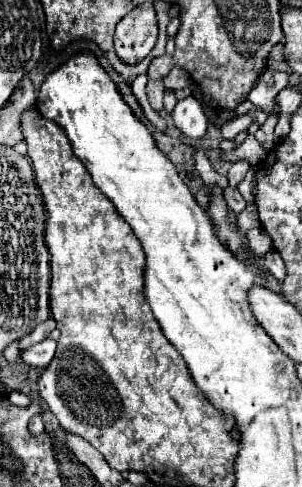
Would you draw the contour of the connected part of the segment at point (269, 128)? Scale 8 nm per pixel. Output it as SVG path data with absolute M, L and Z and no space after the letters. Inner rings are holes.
M267 116L267 122L255 132L255 138L261 142L261 146L263 146L267 152L275 147L275 124L277 124L277 118L275 118L275 116Z

